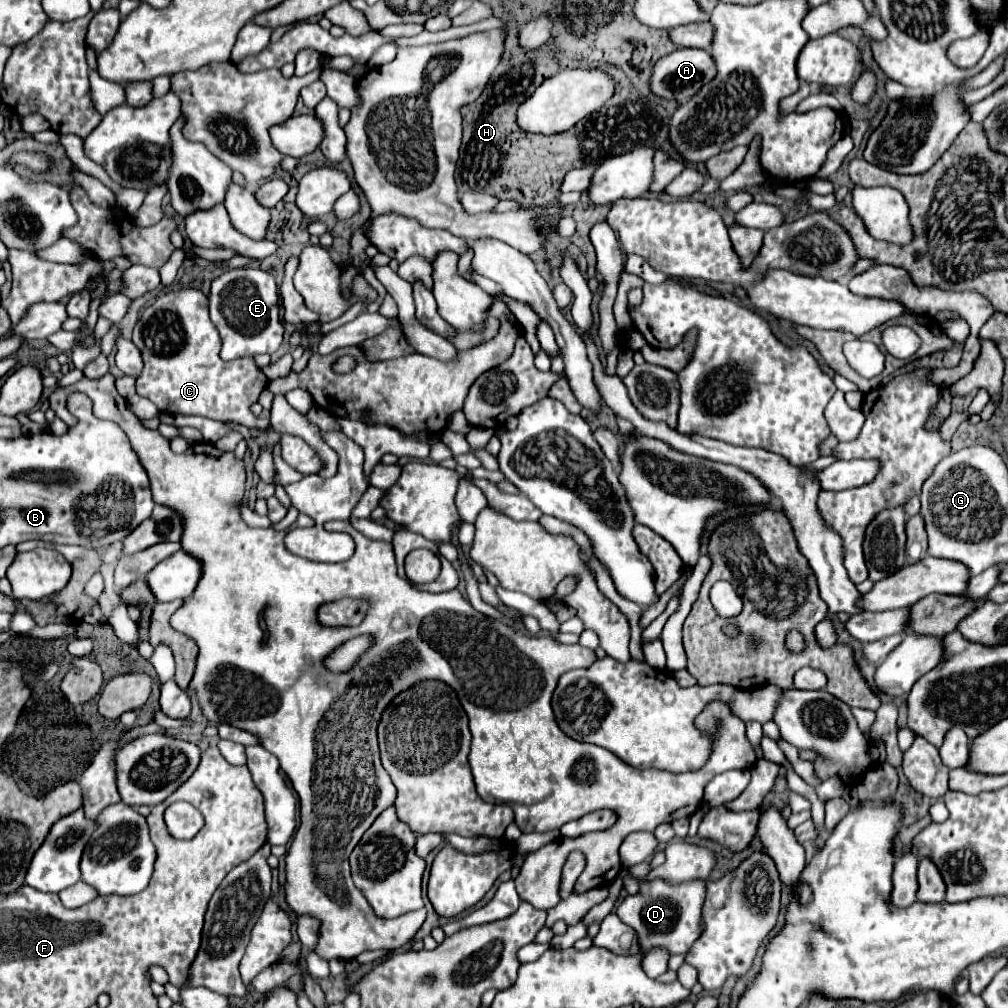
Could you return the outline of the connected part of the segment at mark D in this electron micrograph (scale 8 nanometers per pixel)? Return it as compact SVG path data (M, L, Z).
M657 878L655 882L643 882L637 894L625 896L617 908L617 916L635 928L639 944L643 950L651 946L665 946L671 954L689 952L691 944L699 938L701 906L705 902L705 880L689 880L681 884L671 884Z

